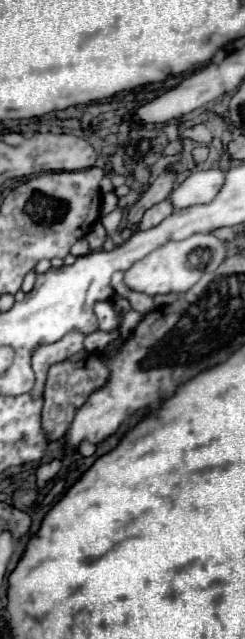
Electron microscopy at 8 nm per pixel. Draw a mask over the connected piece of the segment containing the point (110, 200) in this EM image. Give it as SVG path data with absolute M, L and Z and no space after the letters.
M108 191L103 195L103 203L101 206L101 216L105 216L118 207L118 197L114 191Z

